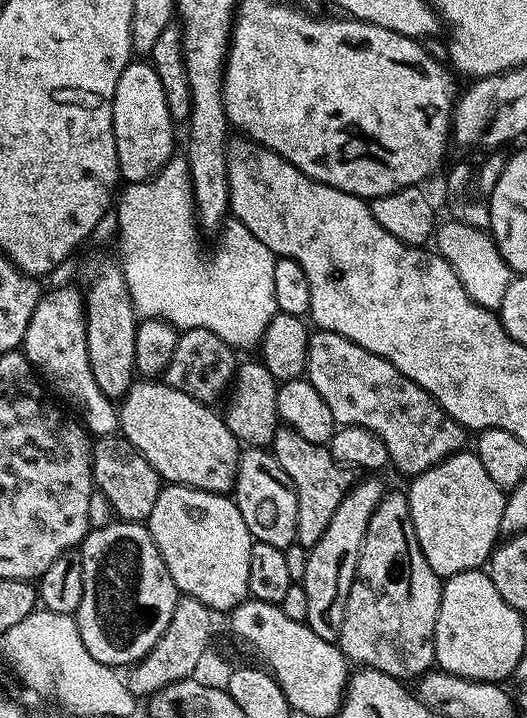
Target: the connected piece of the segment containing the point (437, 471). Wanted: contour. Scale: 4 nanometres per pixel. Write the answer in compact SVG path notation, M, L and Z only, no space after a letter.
M461 450L449 456L447 460L441 460L433 468L427 468L425 472L419 473L409 484L412 485L406 488L408 518L414 526L418 546L437 576L447 578L459 572L479 569L489 559L490 545L493 543L492 531L495 533L500 527L500 520L504 517L506 496L494 482L494 478L486 474L475 451Z

